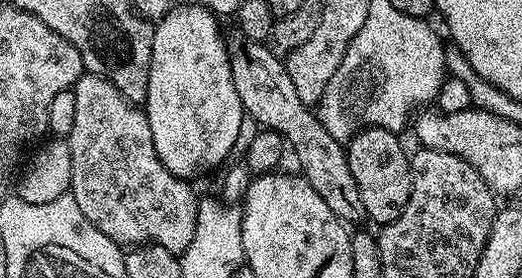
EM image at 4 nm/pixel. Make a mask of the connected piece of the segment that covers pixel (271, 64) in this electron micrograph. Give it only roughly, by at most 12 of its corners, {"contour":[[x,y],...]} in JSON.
{"contour":[[225,41],[244,115],[277,131],[344,224],[364,221],[344,143],[297,96],[286,61]]}

